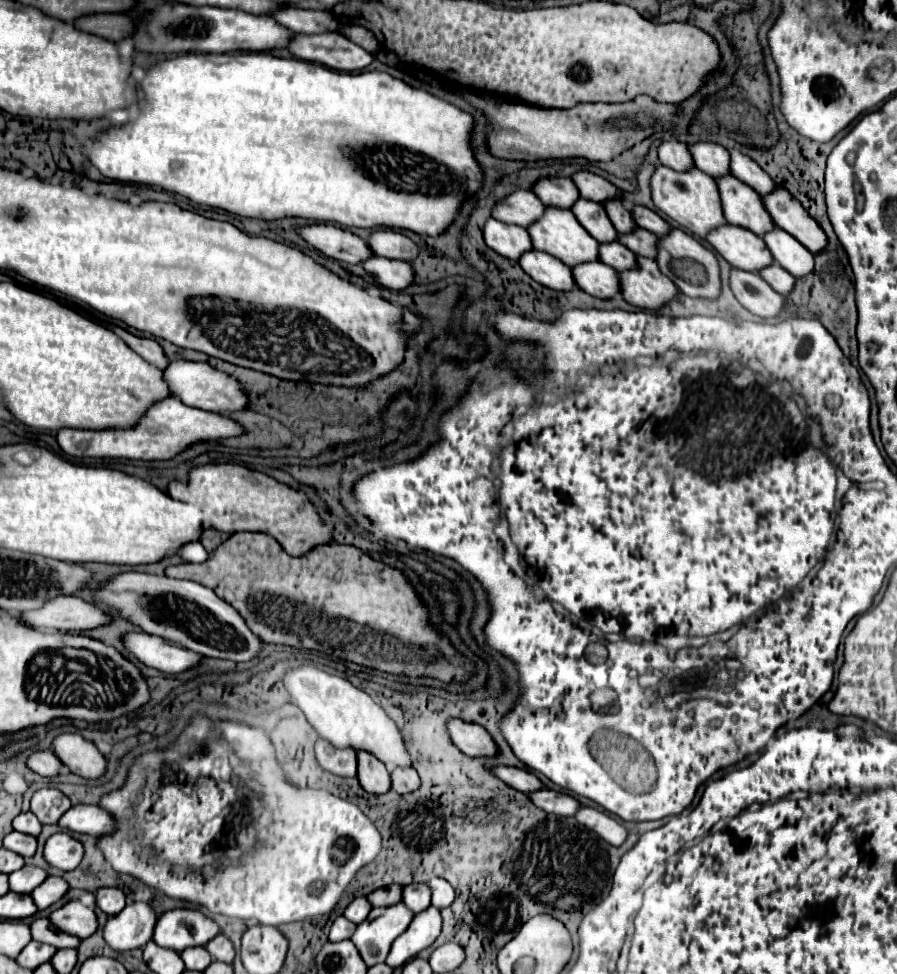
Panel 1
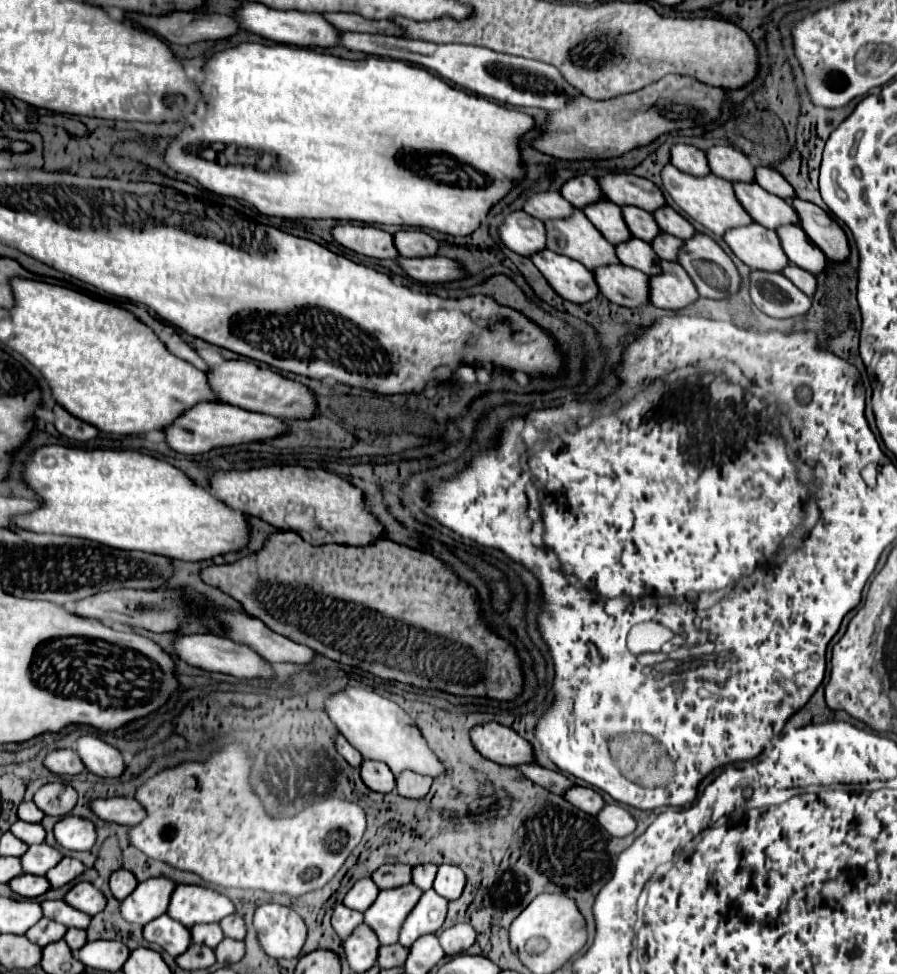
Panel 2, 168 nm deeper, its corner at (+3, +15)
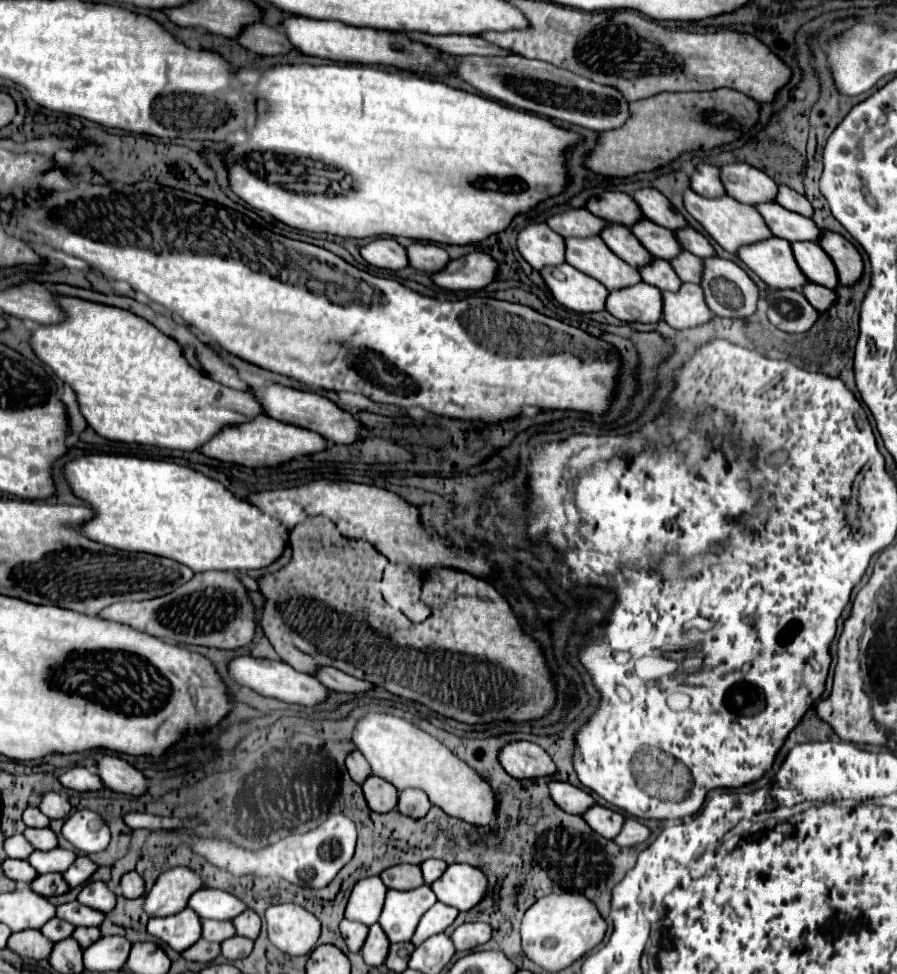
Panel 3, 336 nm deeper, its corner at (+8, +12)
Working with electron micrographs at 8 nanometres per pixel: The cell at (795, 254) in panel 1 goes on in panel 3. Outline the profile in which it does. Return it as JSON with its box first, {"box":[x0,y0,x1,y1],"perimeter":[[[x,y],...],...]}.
{"box":[792,242,838,288],"perimeter":[[[792,242],[792,252],[796,258],[796,264],[804,272],[804,276],[820,286],[834,288],[838,284],[836,268],[832,268],[832,260],[828,260],[828,254],[820,248],[816,242]]]}

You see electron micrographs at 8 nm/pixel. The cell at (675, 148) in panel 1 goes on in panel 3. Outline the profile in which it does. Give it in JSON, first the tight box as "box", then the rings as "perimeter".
{"box":[690,164,724,196],"perimeter":[[[698,164],[690,176],[690,188],[700,196],[720,196],[724,194],[724,186],[718,178],[718,168],[710,164]]]}

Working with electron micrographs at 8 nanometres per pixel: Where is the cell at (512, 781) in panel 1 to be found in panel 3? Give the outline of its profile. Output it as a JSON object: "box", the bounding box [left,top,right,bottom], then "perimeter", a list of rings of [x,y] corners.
{"box":[548,780,594,814],"perimeter":[[[550,780],[548,790],[552,800],[568,814],[584,814],[586,808],[590,808],[594,802],[594,798],[588,792],[560,780]]]}

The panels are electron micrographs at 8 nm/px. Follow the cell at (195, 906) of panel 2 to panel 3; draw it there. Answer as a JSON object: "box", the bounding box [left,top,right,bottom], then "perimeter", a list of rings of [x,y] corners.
{"box":[188,888,246,920],"perimeter":[[[200,888],[188,898],[188,908],[192,908],[200,918],[232,920],[246,910],[246,904],[224,890]]]}

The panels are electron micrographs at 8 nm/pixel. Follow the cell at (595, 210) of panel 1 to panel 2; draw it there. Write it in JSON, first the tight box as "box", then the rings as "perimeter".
{"box":[583,201,631,245],"perimeter":[[[599,201],[599,203],[587,205],[583,213],[613,245],[619,245],[631,239],[631,233],[623,221],[621,209],[611,201]]]}

